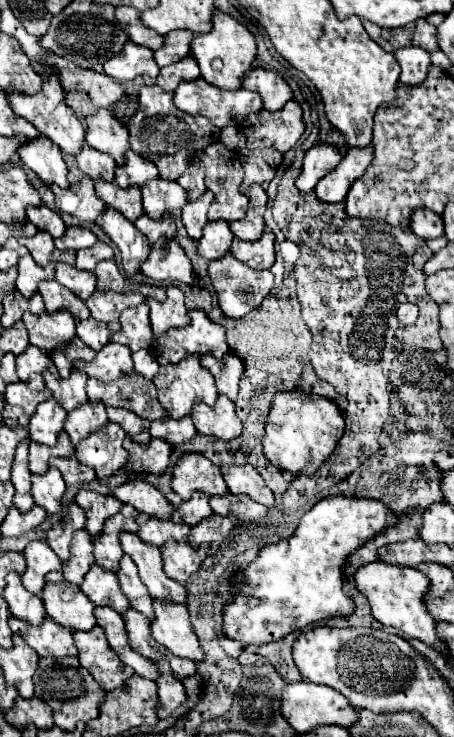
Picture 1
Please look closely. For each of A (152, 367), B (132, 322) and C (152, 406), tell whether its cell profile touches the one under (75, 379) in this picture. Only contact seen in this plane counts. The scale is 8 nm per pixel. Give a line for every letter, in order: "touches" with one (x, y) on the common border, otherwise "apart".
A: apart
B: apart
C: touches (86, 389)

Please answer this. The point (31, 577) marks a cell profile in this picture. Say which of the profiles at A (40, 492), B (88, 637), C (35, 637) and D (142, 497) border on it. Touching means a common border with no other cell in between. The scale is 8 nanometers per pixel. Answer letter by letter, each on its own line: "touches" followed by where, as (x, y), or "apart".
A: apart
B: apart
C: apart
D: apart

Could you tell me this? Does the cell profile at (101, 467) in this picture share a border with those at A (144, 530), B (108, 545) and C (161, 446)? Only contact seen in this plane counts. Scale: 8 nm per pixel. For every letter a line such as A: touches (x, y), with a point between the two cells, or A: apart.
A: apart
B: apart
C: touches (125, 449)

